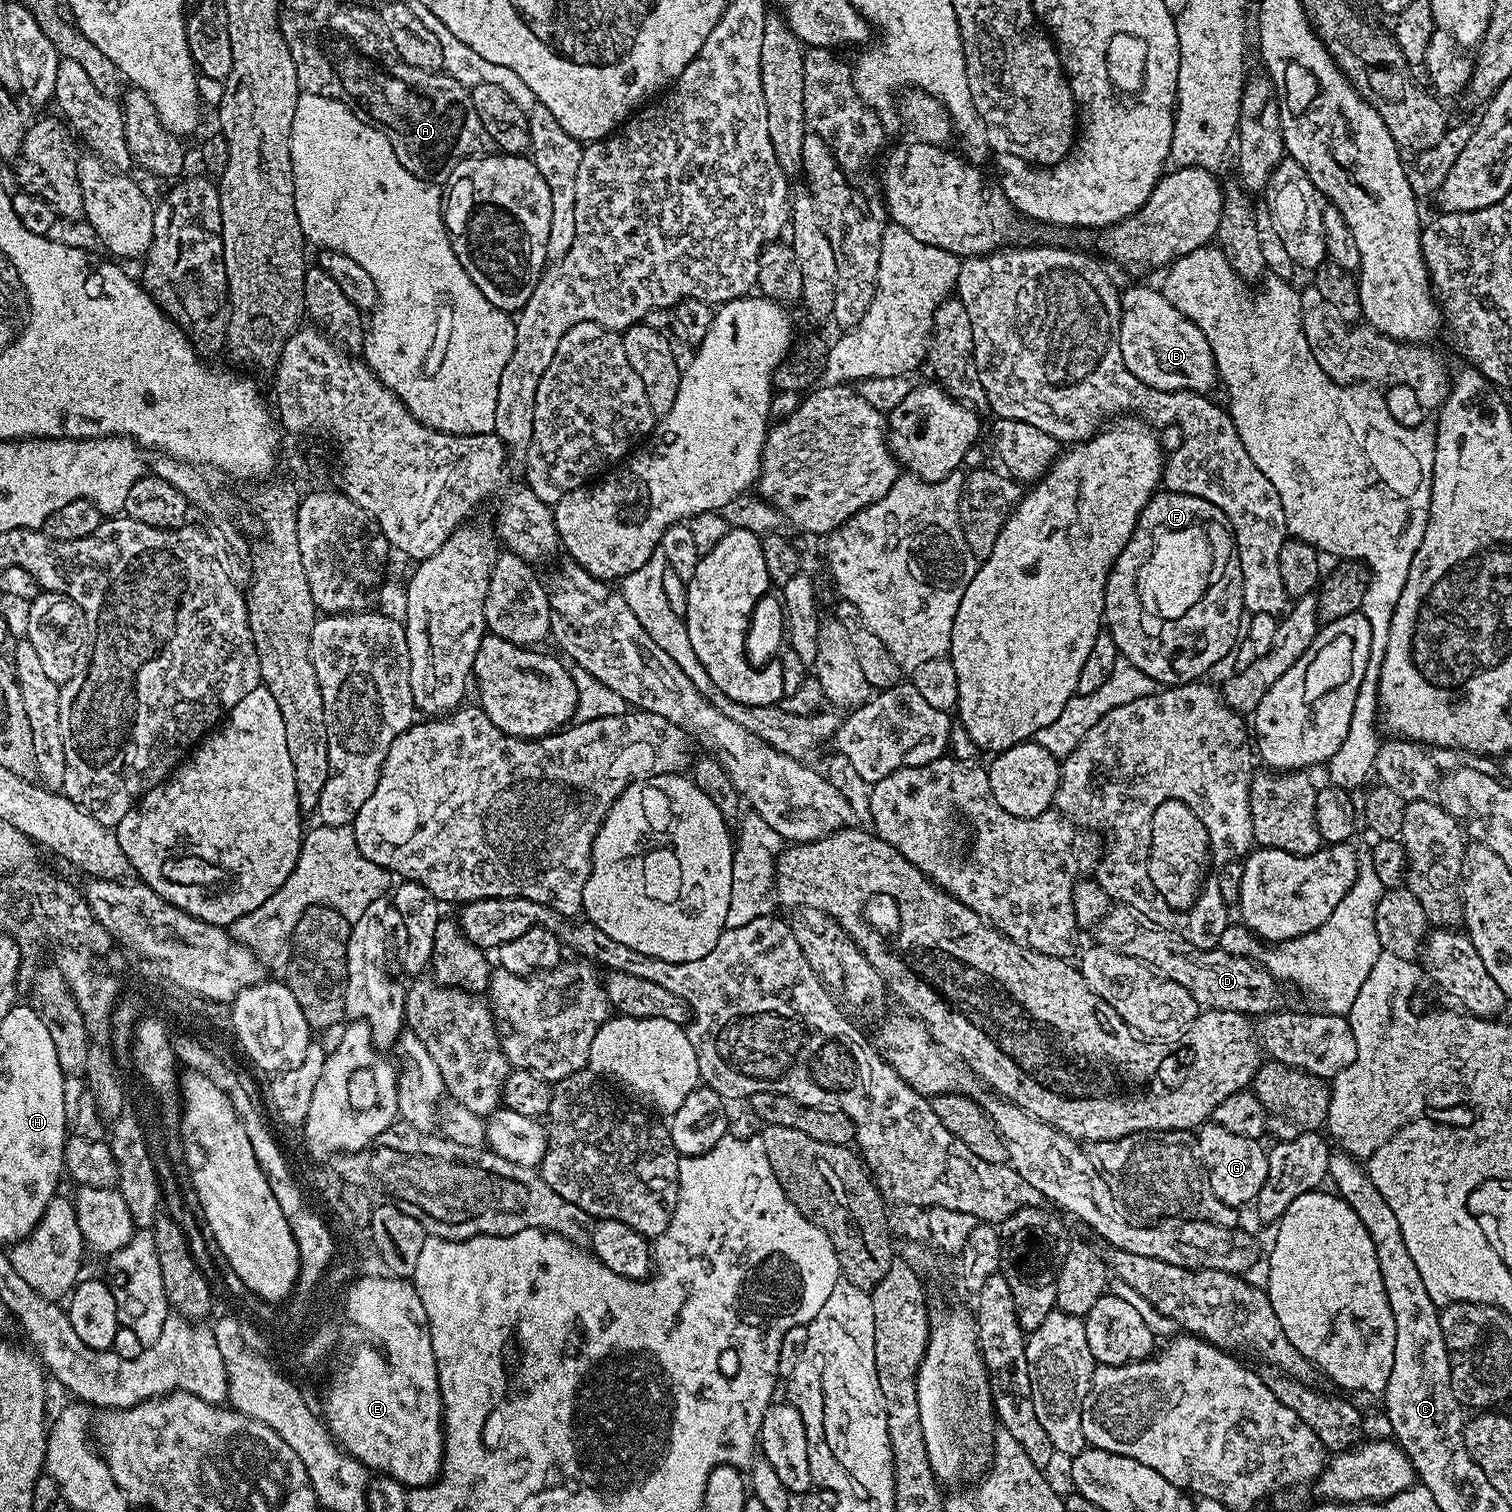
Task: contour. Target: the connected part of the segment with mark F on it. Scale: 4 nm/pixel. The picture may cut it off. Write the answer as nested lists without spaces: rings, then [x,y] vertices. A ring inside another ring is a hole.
[[[1167,490],[1157,491],[1136,519],[1134,534],[1130,534],[1130,542],[1126,542],[1126,546],[1118,554],[1106,582],[1102,620],[1106,631],[1114,638],[1117,653],[1138,666],[1138,670],[1155,680],[1157,685],[1191,684],[1207,677],[1204,675],[1219,660],[1227,661],[1233,655],[1242,636],[1242,621],[1245,616],[1242,562],[1238,558],[1236,536],[1228,525],[1226,514],[1222,514],[1218,506],[1206,502],[1206,498]],[[1204,560],[1208,560],[1208,566],[1200,568],[1200,576],[1204,576],[1200,594],[1182,614],[1162,616],[1150,612],[1152,606],[1166,606],[1168,578],[1190,576],[1190,562]]]

